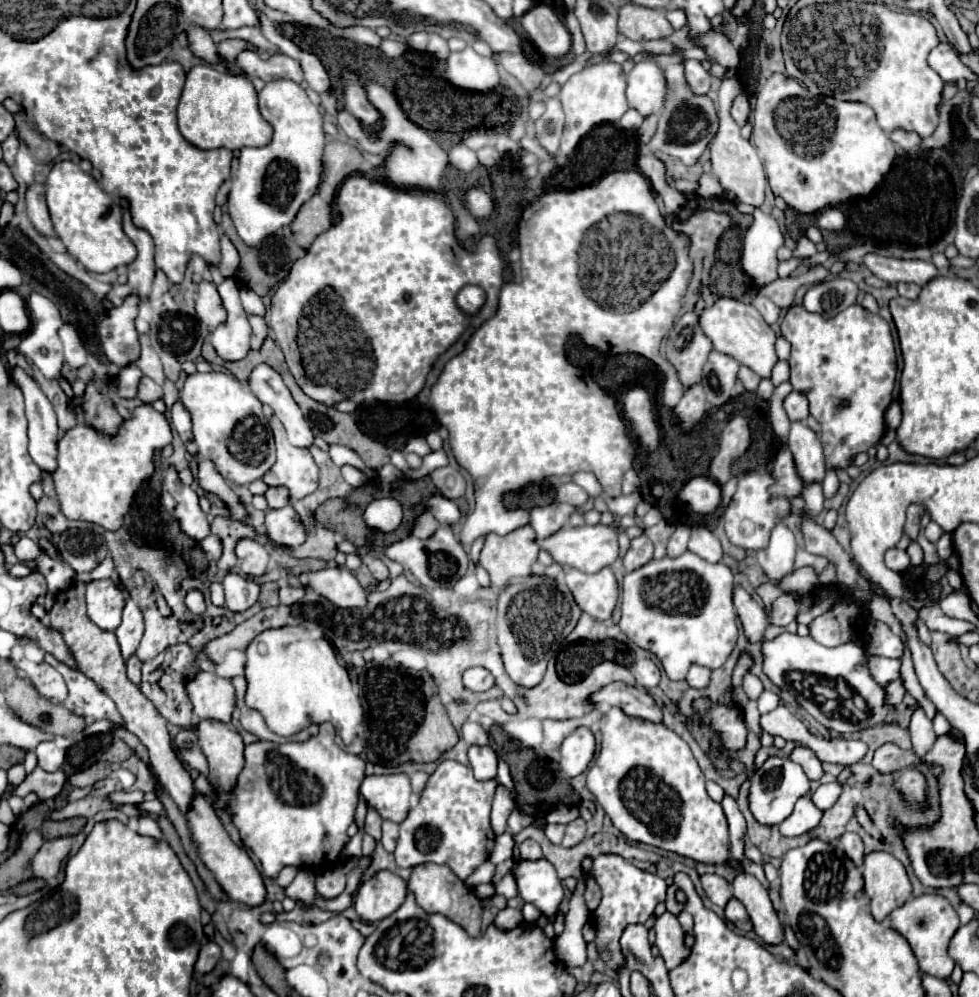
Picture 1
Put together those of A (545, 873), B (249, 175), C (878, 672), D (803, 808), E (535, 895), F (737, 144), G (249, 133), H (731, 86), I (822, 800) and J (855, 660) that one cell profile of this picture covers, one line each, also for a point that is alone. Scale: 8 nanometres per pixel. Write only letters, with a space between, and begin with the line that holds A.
A E
B
C
D
F H
G
I
J

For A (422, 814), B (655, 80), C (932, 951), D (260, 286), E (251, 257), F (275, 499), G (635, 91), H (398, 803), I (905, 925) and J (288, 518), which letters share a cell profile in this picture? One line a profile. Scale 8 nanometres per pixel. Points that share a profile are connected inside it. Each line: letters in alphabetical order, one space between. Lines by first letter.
A
B G
C I
D E
F
H
J

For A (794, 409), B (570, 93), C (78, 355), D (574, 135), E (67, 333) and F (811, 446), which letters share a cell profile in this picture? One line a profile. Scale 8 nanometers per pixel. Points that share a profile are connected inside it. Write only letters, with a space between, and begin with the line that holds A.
A
B D
C E
F

